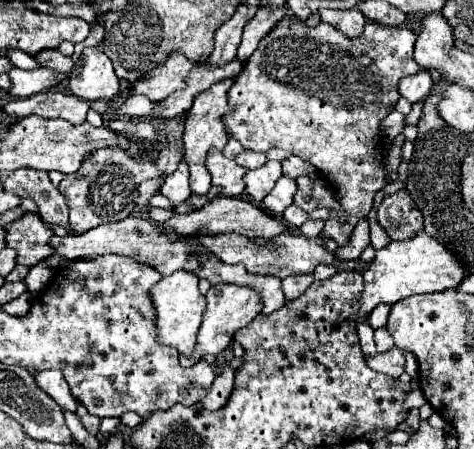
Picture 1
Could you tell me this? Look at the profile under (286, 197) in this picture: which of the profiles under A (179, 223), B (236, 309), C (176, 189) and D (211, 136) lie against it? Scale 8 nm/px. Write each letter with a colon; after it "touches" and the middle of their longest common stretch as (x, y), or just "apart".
A: touches (268, 213)
B: apart
C: apart
D: apart

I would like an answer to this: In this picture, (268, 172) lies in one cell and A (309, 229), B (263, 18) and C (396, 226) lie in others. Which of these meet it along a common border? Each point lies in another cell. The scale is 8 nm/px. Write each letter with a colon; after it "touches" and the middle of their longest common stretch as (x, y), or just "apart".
A: apart
B: apart
C: apart

